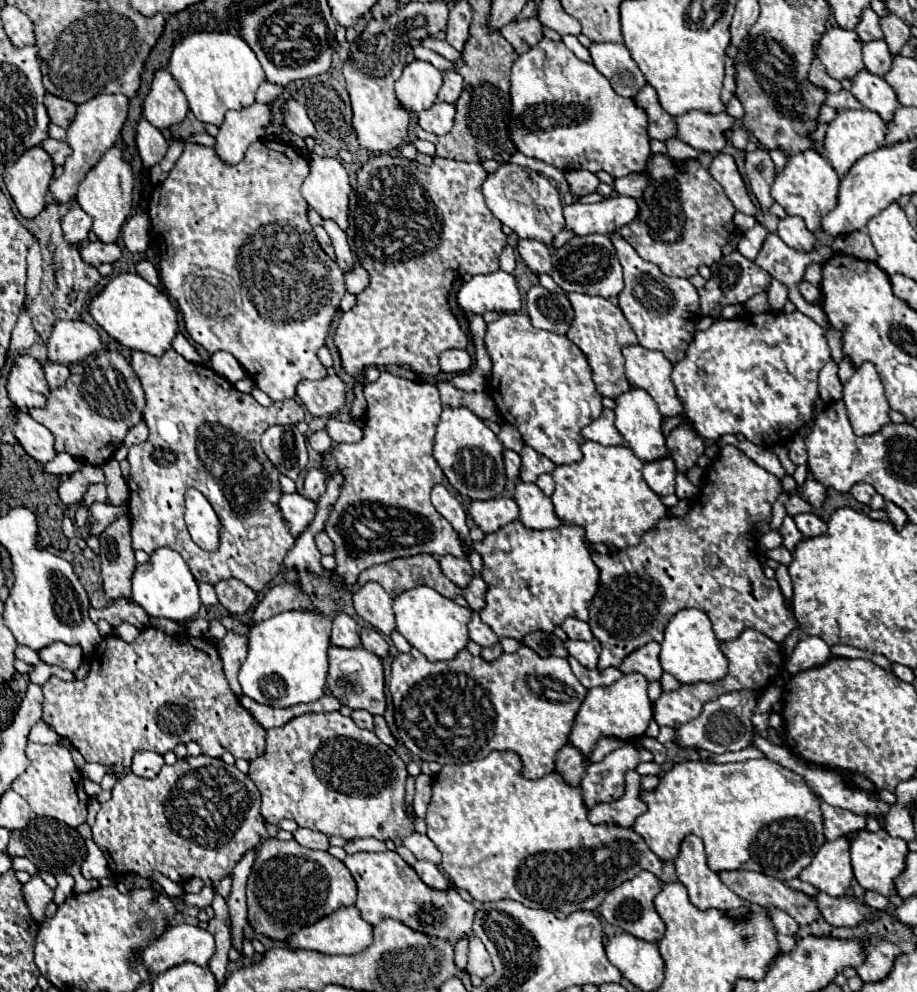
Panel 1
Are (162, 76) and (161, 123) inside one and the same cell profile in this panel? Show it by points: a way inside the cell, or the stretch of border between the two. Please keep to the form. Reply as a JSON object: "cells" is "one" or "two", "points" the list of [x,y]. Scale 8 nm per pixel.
{"cells":"one","points":[[168,100]]}

